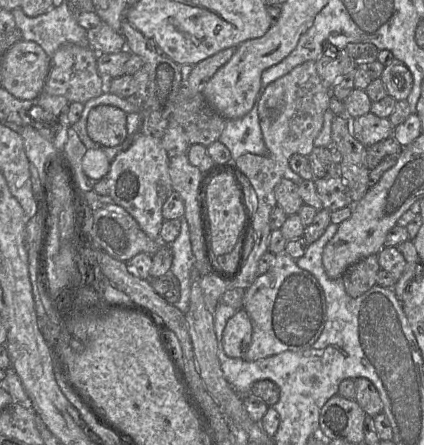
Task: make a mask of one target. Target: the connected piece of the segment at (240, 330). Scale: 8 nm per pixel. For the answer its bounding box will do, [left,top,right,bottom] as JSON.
[222,308,252,359]

